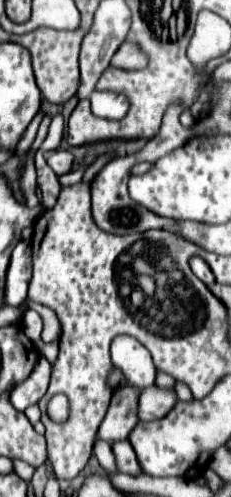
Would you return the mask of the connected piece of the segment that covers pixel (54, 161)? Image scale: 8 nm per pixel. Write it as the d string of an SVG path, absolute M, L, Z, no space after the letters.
M51 153L47 163L57 175L63 175L63 173L71 171L71 167L73 167L73 155L71 153Z

